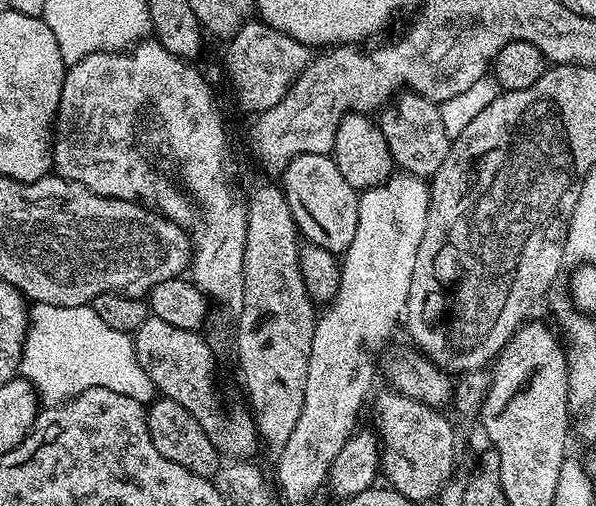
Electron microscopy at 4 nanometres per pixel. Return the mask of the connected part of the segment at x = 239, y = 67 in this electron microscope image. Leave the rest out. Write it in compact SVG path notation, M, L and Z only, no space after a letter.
M259 18L248 19L227 41L225 70L232 75L236 100L248 112L259 114L278 106L310 59L309 49L294 38L271 28Z

